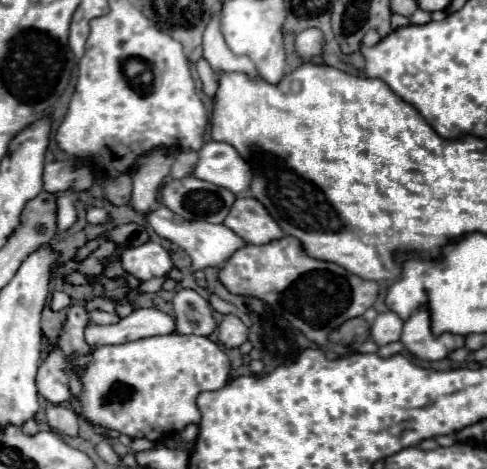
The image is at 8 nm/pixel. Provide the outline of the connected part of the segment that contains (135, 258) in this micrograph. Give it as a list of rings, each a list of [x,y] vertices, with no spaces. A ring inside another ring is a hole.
[[[144,242],[140,246],[130,246],[122,252],[122,266],[126,272],[140,280],[150,280],[154,276],[164,276],[174,268],[172,256],[158,242]]]

